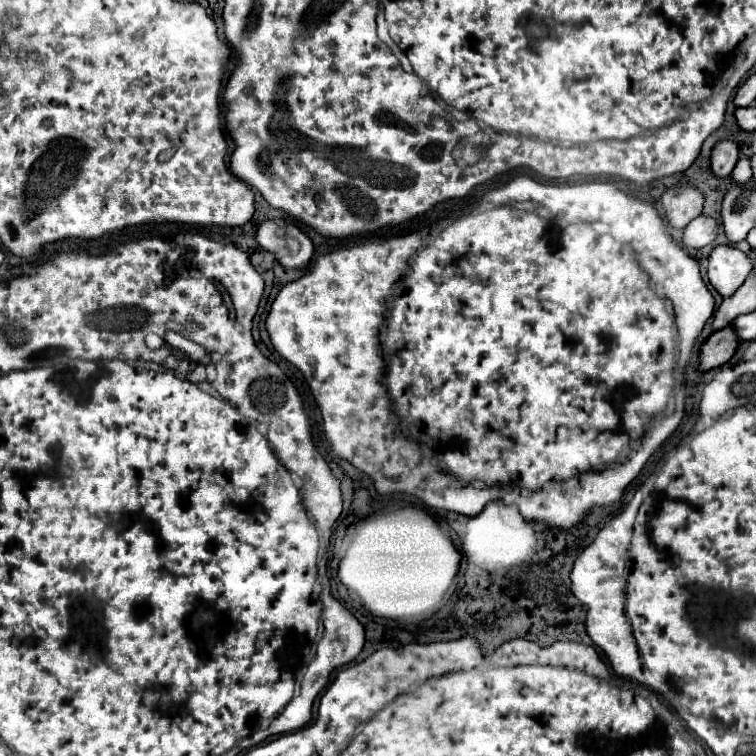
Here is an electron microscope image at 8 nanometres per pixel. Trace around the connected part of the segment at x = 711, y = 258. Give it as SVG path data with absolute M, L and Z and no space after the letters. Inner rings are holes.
M720 245L708 255L708 279L722 297L734 295L750 271L750 259L734 245Z

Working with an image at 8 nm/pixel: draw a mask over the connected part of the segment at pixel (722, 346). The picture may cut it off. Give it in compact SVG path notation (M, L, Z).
M732 327L720 329L712 333L704 345L700 347L700 371L710 371L714 367L722 367L724 363L730 361L738 345L738 339L732 331Z

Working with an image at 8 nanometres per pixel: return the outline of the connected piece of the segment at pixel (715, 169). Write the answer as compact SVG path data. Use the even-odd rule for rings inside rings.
M720 141L712 149L712 173L716 177L728 177L738 161L738 145L734 141Z

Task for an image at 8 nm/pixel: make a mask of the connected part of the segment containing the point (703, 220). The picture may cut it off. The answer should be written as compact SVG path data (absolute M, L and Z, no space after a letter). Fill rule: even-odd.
M700 215L694 221L690 221L690 225L684 229L682 243L688 249L702 249L708 243L712 243L716 235L718 235L718 223L708 215Z

